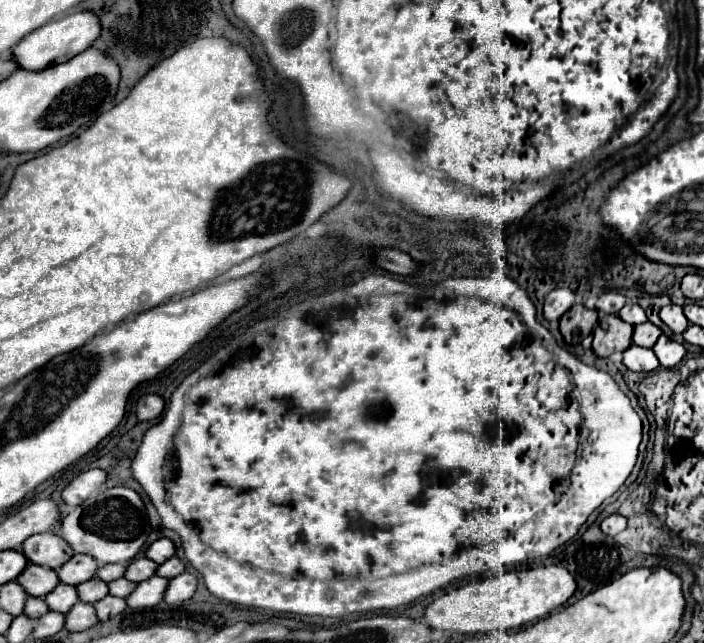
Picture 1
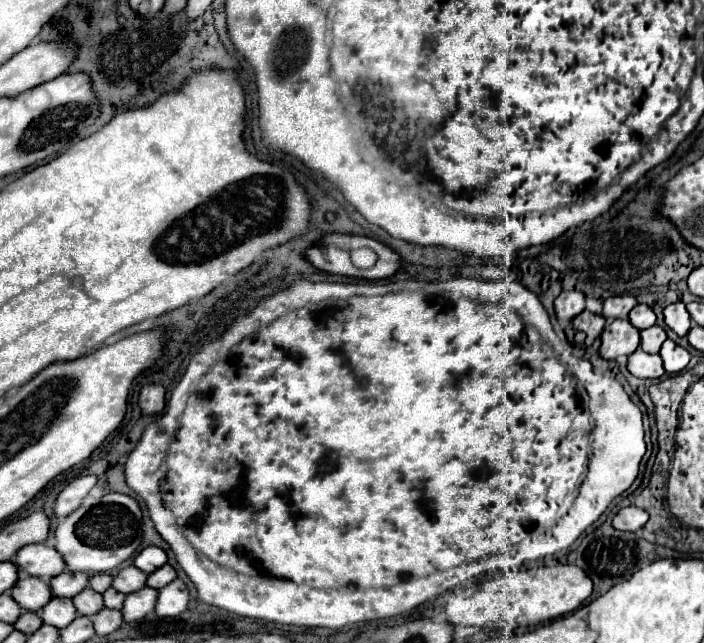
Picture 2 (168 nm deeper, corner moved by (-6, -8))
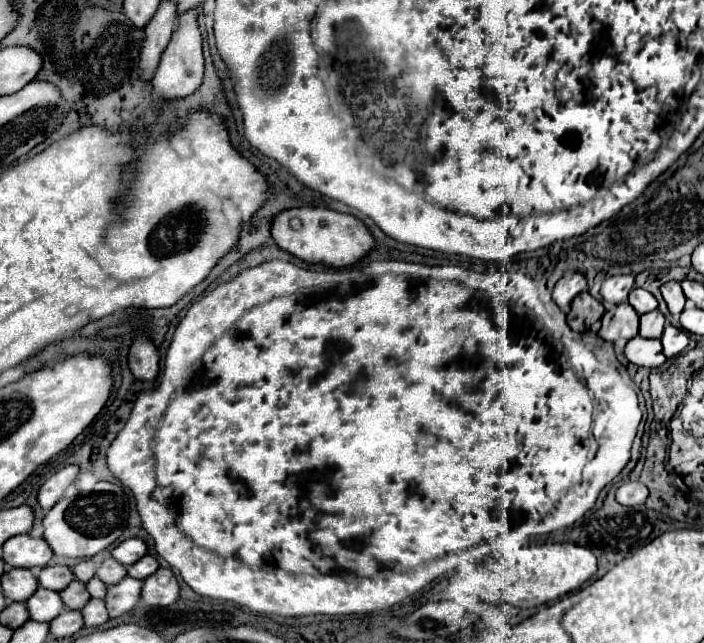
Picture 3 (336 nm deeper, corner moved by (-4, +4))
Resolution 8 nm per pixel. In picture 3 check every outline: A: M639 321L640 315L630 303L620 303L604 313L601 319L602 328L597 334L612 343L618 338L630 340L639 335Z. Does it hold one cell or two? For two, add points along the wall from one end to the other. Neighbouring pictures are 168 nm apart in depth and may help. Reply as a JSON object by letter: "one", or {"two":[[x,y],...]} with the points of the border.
{"A":"one"}

